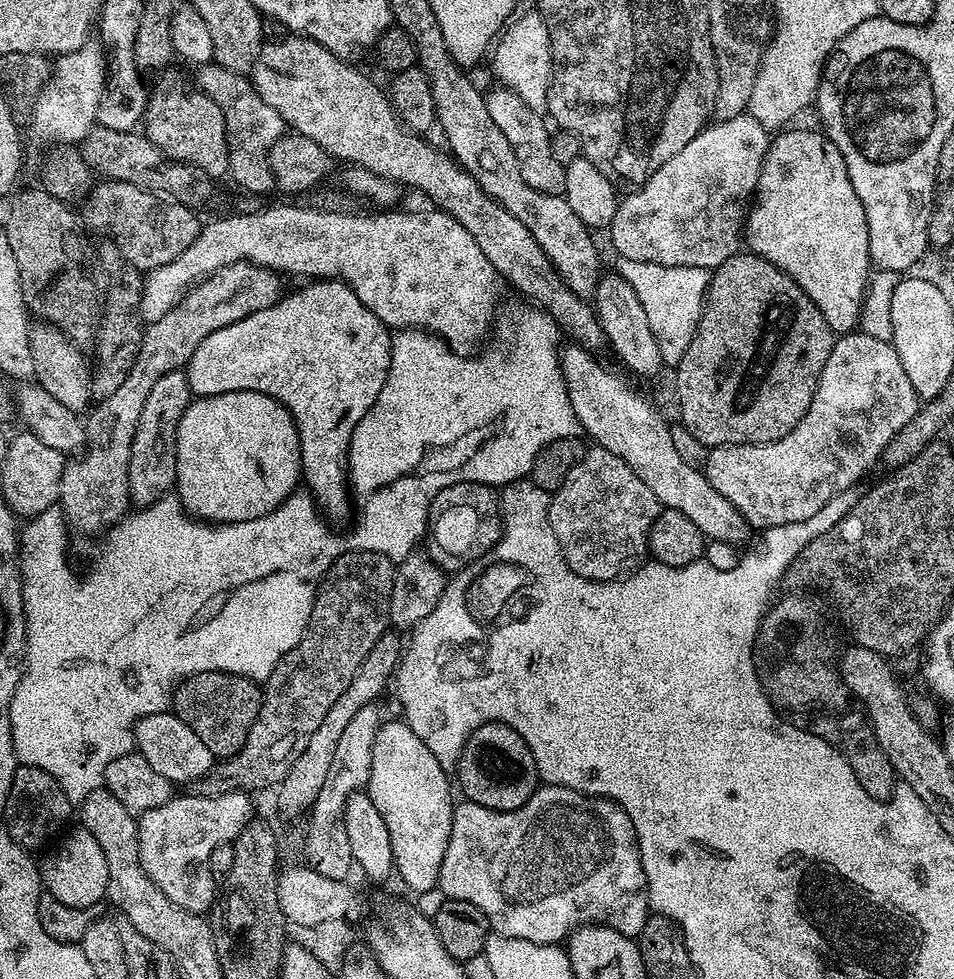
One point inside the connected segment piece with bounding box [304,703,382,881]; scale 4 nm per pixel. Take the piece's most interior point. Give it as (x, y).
(329, 854)

